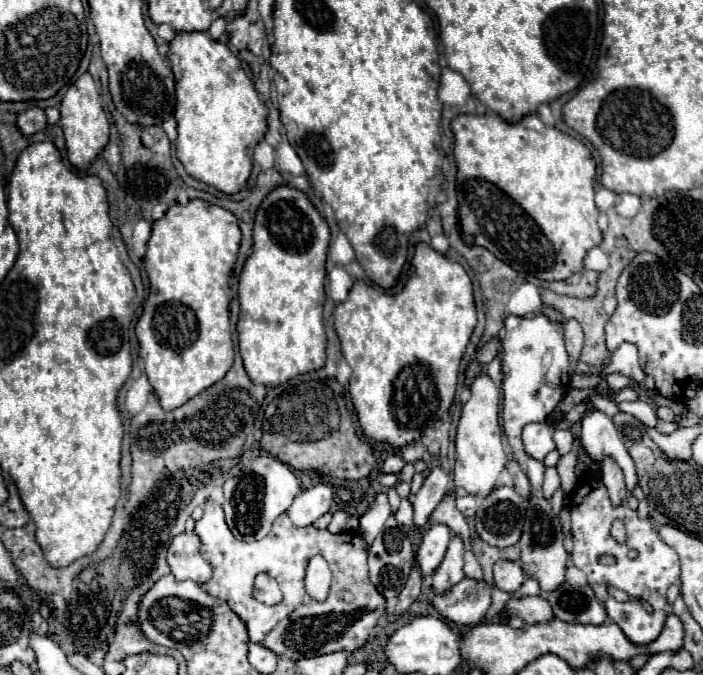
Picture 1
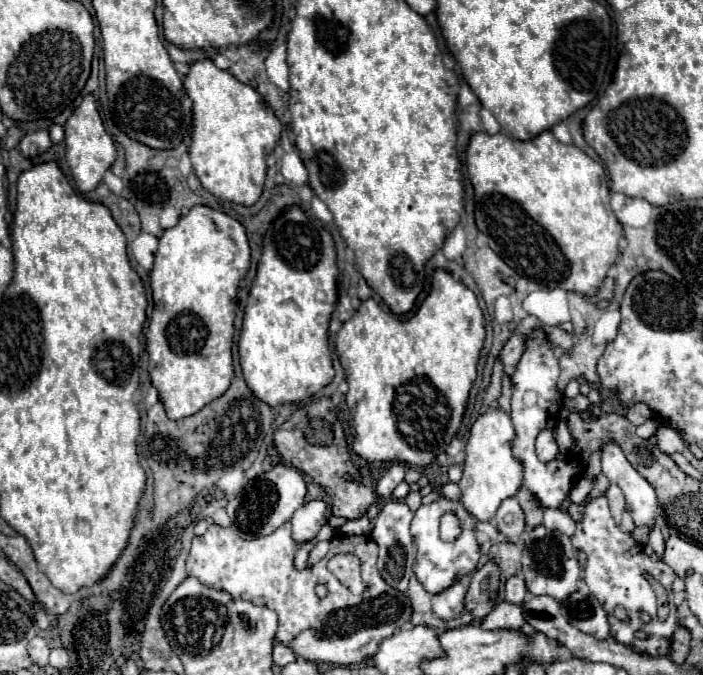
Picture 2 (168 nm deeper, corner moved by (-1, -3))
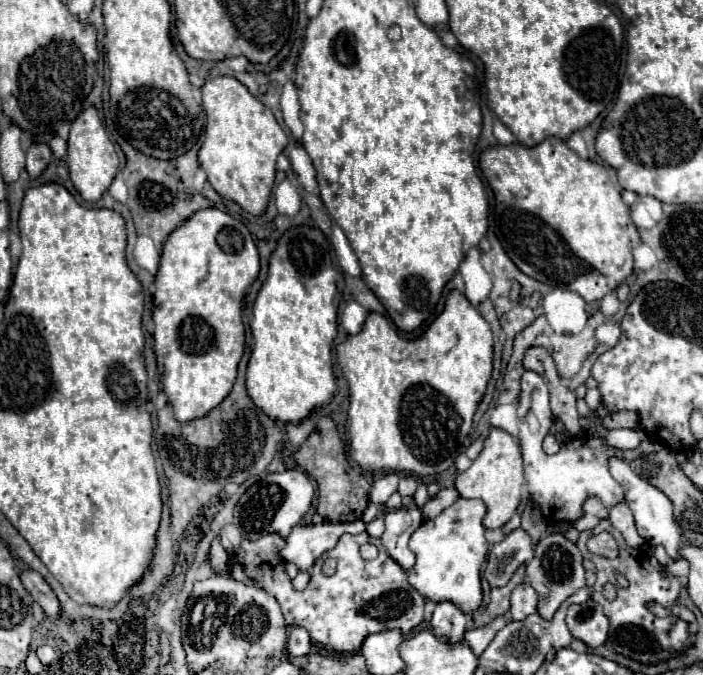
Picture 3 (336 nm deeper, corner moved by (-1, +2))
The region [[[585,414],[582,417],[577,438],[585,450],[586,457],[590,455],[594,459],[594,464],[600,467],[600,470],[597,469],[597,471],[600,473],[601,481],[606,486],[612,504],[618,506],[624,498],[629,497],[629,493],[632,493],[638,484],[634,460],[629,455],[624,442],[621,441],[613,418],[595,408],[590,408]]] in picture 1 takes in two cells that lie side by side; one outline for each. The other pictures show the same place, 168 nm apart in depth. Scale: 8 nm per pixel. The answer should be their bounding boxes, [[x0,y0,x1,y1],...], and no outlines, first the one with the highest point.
[[577,408,638,493],[597,457,629,506]]

